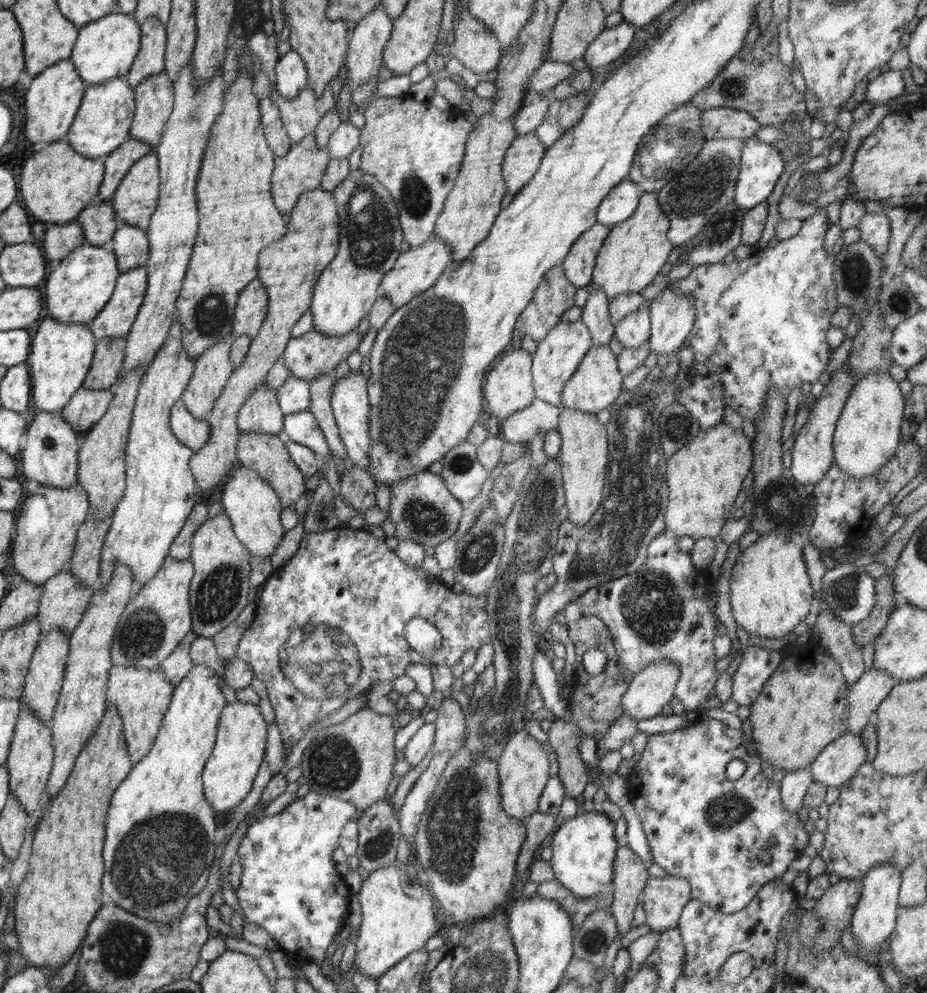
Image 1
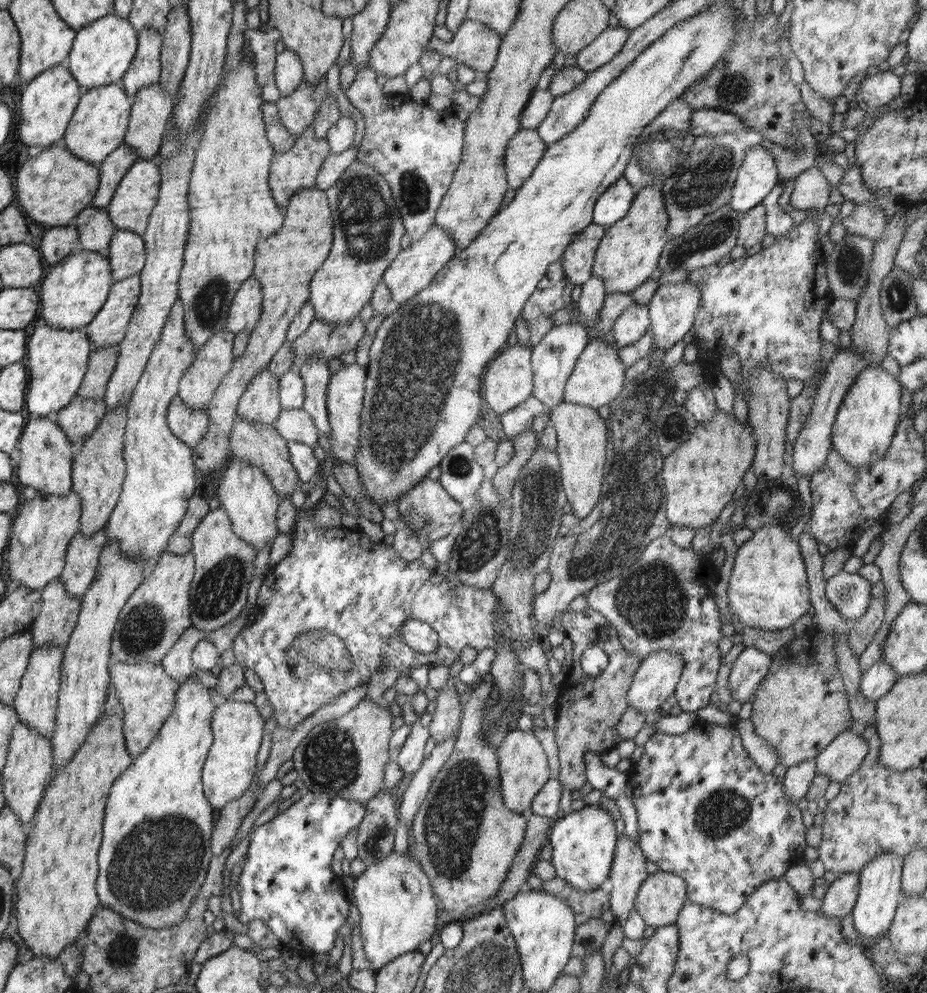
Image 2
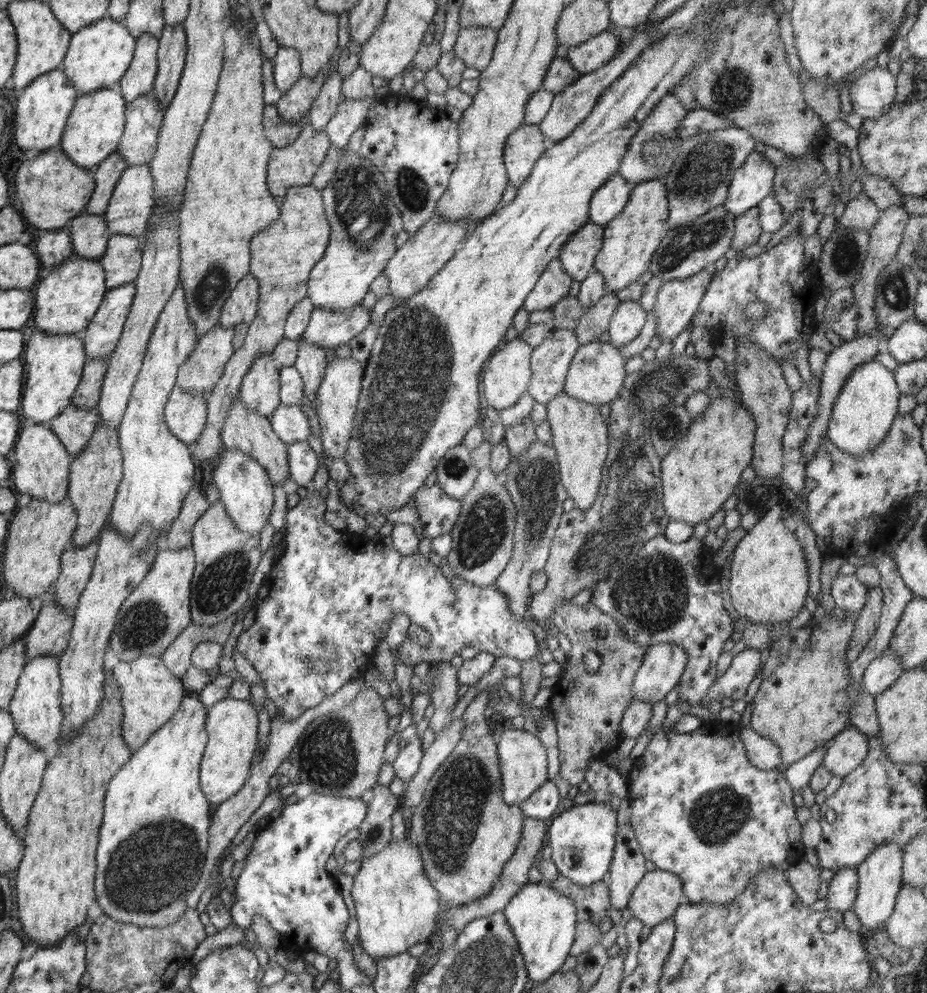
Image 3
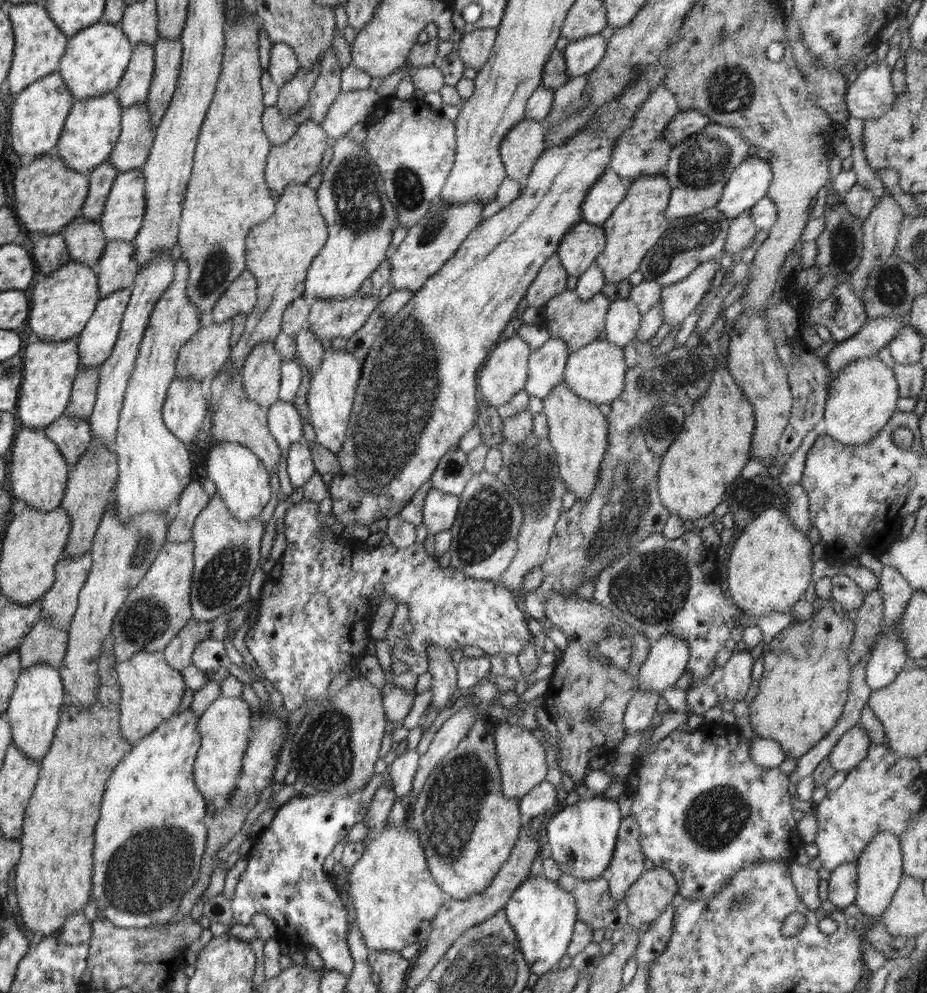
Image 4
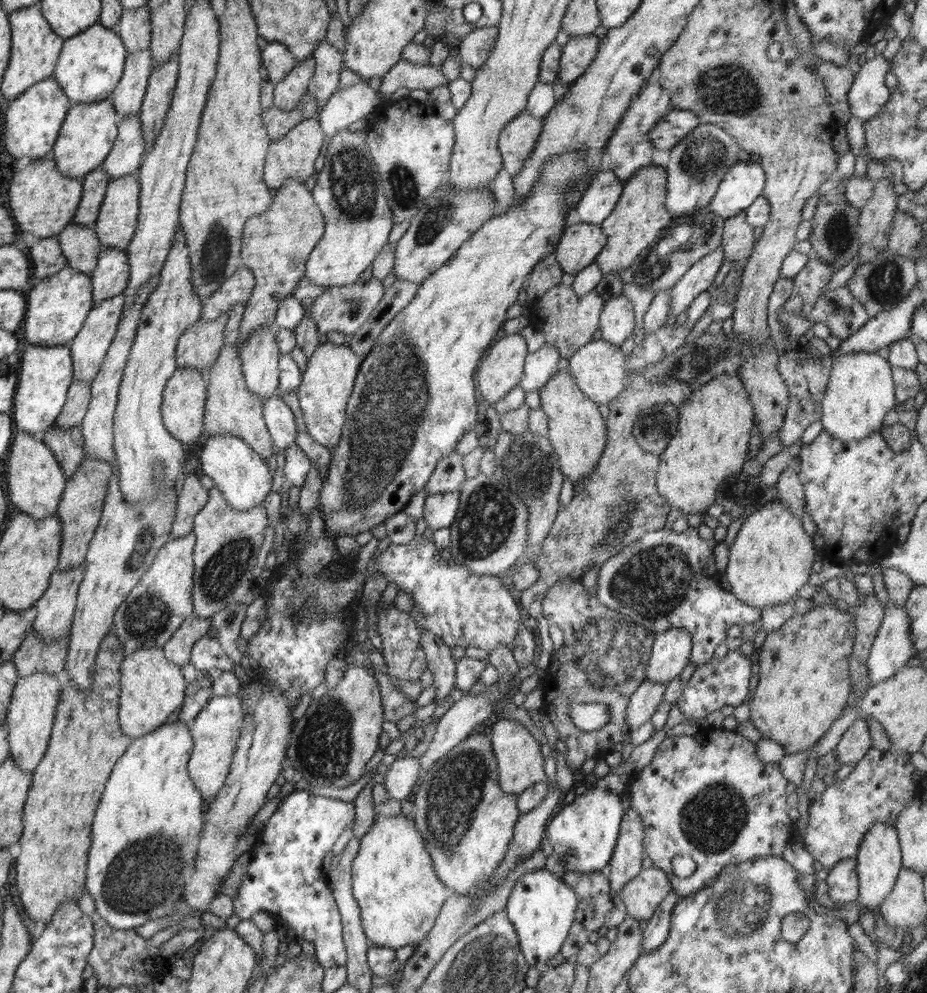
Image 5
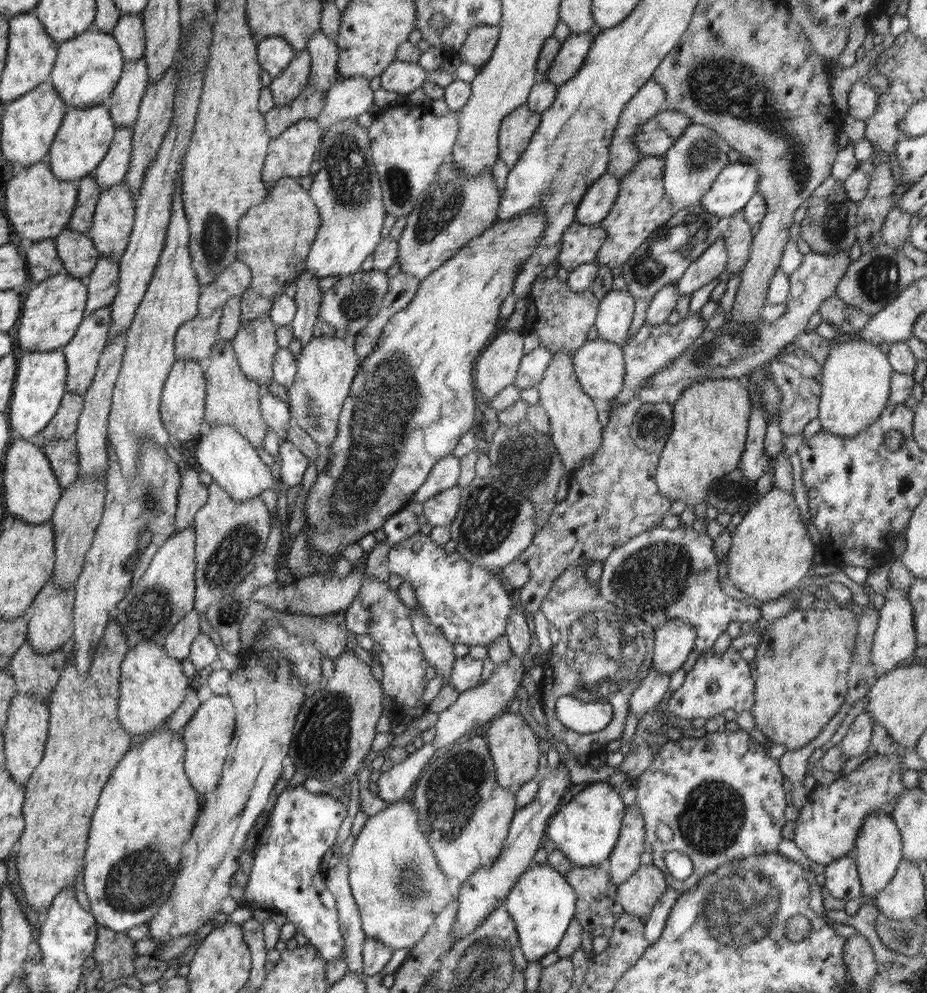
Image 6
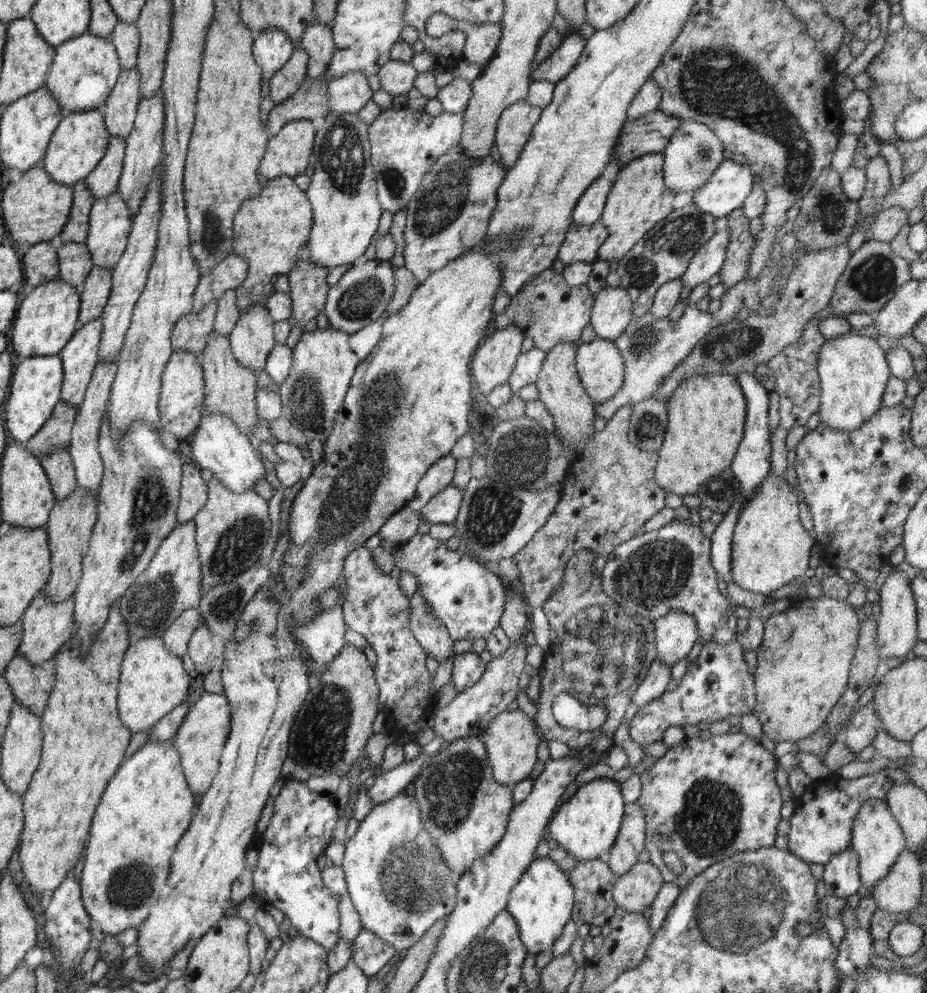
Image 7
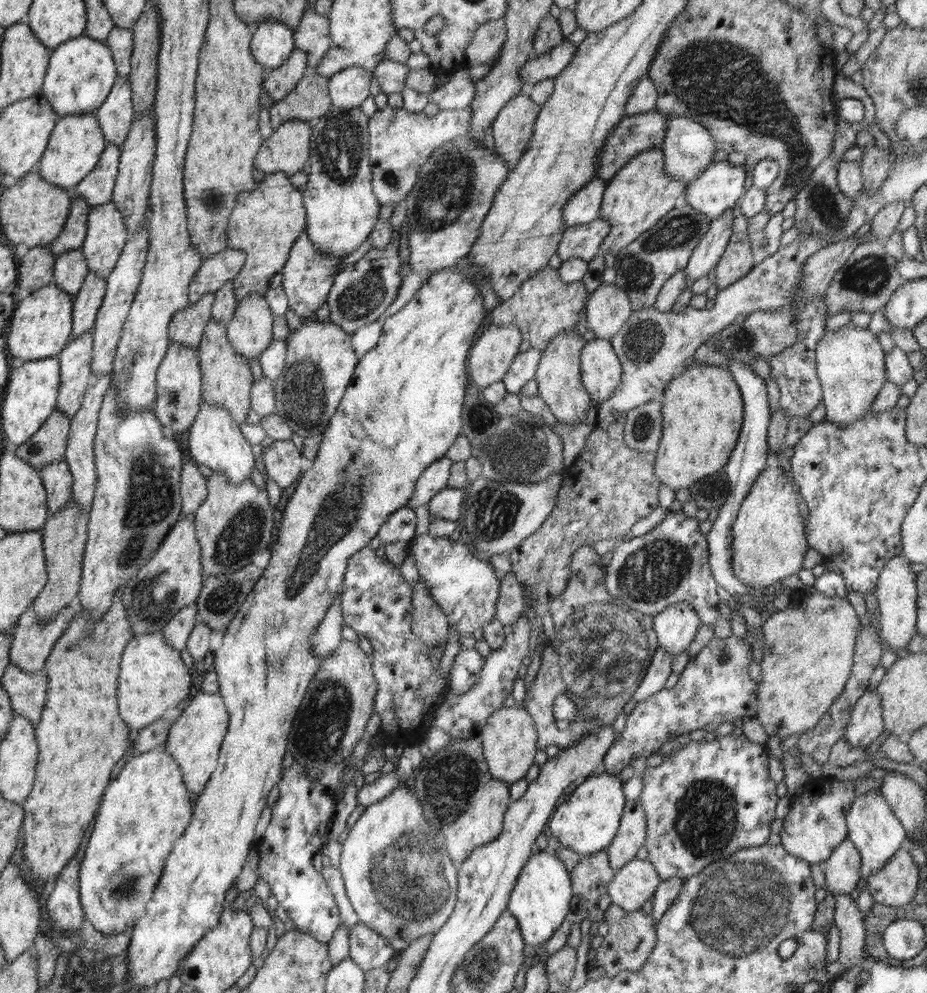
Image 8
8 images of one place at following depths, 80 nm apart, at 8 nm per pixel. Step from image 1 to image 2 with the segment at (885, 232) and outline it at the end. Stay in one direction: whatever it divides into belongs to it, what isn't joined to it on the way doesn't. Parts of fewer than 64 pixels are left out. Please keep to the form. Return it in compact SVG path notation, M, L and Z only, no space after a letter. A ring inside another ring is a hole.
M875 204L854 205L849 216L840 220L849 234L855 234L876 242L887 225L887 216Z

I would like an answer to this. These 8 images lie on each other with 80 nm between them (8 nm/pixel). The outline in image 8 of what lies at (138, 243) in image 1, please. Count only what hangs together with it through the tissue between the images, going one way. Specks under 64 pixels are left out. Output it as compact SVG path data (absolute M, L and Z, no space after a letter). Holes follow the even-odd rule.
M95 272L88 273L80 290L74 295L73 329L71 330L69 341L82 336L87 330L93 328L106 287L107 284L104 278L100 278Z

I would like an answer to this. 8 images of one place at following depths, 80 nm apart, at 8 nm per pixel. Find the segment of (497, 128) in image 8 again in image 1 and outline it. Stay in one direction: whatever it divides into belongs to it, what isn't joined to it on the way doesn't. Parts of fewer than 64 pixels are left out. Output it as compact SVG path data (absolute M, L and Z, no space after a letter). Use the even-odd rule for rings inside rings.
M534 132L518 135L511 142L502 161L502 176L511 194L515 195L536 174L545 153Z

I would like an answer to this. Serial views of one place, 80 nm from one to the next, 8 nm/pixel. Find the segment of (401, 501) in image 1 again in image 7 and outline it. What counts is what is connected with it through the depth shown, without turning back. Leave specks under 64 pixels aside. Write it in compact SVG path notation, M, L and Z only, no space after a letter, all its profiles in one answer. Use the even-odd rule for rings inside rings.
M454 486L444 488L422 508L422 515L430 524L453 524L462 505L463 490Z

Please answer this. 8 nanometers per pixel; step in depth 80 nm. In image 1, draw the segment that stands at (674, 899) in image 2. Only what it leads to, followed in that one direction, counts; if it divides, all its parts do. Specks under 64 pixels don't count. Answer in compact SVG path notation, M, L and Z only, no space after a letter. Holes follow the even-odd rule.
M672 875L664 877L649 876L642 891L642 908L646 915L646 923L652 931L668 930L677 926L682 909L691 898L690 883L683 878Z

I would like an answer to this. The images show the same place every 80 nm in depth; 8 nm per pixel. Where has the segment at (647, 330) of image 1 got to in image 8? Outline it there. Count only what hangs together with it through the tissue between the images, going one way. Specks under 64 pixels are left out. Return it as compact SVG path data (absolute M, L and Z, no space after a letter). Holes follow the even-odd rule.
M601 283L585 306L587 325L598 339L610 340L633 313L629 296L615 283Z

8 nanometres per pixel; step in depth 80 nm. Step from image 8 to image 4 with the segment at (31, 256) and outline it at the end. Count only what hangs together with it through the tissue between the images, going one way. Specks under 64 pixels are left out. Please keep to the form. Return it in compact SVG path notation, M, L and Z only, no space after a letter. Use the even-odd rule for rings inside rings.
M60 233L40 235L40 239L32 248L31 256L38 272L45 275L60 269L72 260Z

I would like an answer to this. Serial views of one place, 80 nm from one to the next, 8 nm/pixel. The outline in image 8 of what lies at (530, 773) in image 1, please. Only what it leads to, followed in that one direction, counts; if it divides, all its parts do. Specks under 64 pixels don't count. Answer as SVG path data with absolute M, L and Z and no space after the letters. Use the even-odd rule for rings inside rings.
M502 707L490 714L478 738L483 747L483 755L490 774L498 780L513 782L525 778L530 766L535 764L534 755L538 751L537 730L526 709Z

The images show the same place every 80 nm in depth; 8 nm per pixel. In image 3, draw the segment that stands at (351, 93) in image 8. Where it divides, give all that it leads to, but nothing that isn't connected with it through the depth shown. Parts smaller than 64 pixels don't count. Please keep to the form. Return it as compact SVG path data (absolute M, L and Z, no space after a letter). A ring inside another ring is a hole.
M344 98L340 101L336 107L336 114L332 116L325 130L330 142L338 150L346 148L352 133L363 126L370 103L370 99Z

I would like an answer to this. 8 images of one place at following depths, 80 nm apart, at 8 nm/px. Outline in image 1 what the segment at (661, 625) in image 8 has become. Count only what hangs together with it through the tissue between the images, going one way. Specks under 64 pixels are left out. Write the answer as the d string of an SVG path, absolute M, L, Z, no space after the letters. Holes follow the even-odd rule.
M666 659L649 662L632 676L622 697L624 714L636 720L649 719L661 713L675 698L675 686L680 678L679 666Z

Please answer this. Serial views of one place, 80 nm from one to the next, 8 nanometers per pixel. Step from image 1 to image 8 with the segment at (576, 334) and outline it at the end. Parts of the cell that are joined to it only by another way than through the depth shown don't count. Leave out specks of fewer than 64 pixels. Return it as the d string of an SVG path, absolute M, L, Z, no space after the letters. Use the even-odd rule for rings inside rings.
M530 348L527 351L518 353L510 363L504 378L501 380L510 394L519 395L521 388L535 378L541 351Z

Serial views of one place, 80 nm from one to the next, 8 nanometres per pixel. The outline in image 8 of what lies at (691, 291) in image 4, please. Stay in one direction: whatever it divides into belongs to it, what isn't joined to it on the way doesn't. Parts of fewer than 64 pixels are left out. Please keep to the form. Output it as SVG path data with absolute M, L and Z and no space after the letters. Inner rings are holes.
M733 209L725 210L718 218L711 219L709 229L692 251L688 265L683 270L688 279L706 277L718 266L733 231Z

